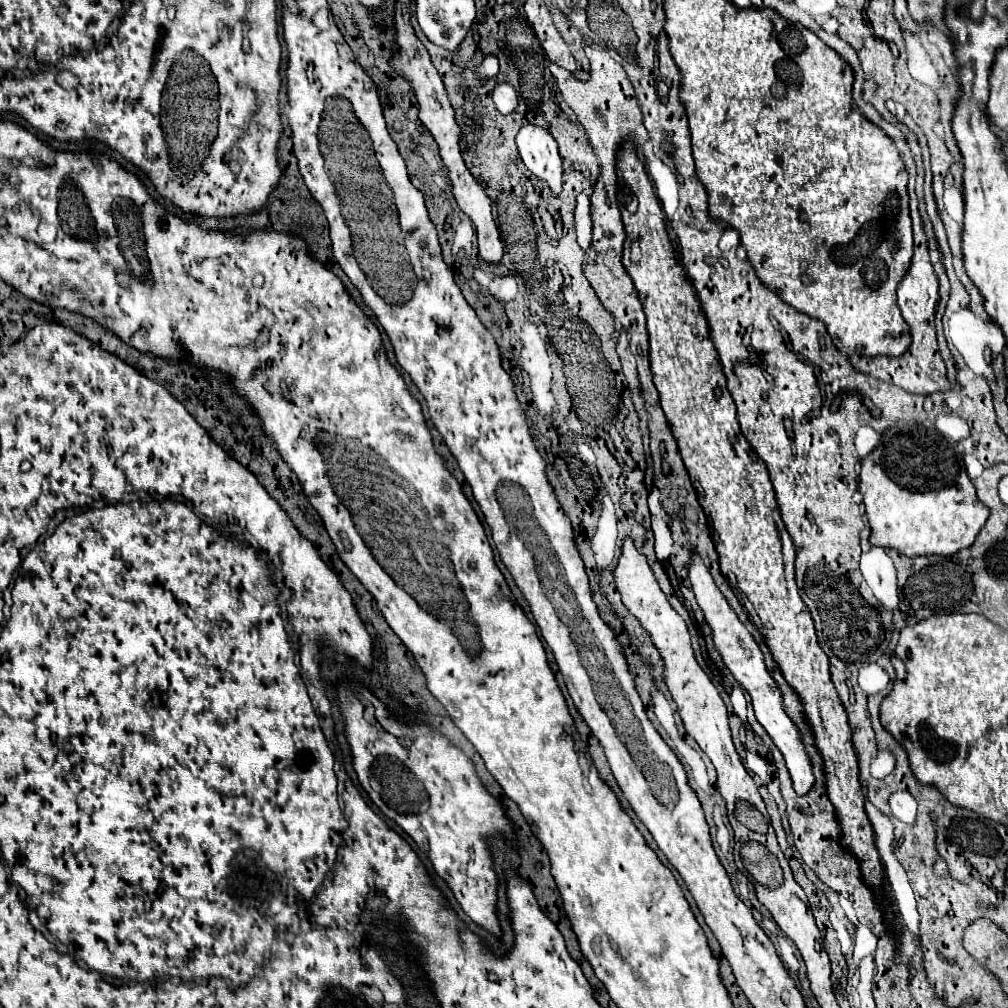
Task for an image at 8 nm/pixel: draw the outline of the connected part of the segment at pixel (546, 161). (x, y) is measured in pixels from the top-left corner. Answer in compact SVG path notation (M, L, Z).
M524 124L516 136L516 144L524 166L546 180L552 194L558 194L562 190L562 158L554 136L542 126Z

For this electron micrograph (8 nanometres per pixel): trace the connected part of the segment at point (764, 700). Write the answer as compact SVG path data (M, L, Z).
M694 554L692 562L690 562L690 568L688 568L688 576L690 576L690 582L692 582L692 590L696 594L696 602L698 606L702 608L704 612L704 618L708 622L708 626L712 628L712 640L714 640L714 646L716 650L720 652L722 656L722 662L726 664L726 668L730 670L730 674L740 682L740 686L744 686L744 690L750 694L752 698L752 706L754 706L754 714L756 714L756 720L764 726L764 730L768 732L768 736L772 738L772 742L778 746L778 750L782 752L784 760L786 760L786 766L788 766L788 772L792 776L792 782L794 782L794 790L804 796L812 784L814 784L814 776L812 776L812 766L810 766L810 760L800 744L800 734L798 734L798 728L792 724L792 720L786 716L784 708L782 708L782 696L780 696L780 690L776 686L776 682L772 680L772 676L768 674L766 666L764 666L764 658L762 658L762 652L756 644L756 640L752 638L752 634L744 628L744 624L738 620L736 612L730 608L730 604L726 602L726 598L722 596L722 592L718 590L718 586L714 584L710 572L706 570L704 562L698 558L698 554Z

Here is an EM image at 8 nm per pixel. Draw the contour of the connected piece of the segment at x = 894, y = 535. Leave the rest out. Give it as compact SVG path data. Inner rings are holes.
M898 422L882 432L880 444L862 460L858 492L864 496L866 518L870 524L870 544L894 548L908 558L942 554L950 556L968 548L988 520L988 508L978 500L976 490L966 476L962 448L946 440L932 422Z

